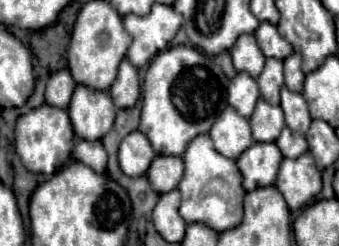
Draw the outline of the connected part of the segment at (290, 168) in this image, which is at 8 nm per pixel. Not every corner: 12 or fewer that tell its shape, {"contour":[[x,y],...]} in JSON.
{"contour":[[312,154],[284,158],[274,186],[290,210],[322,190]]}

